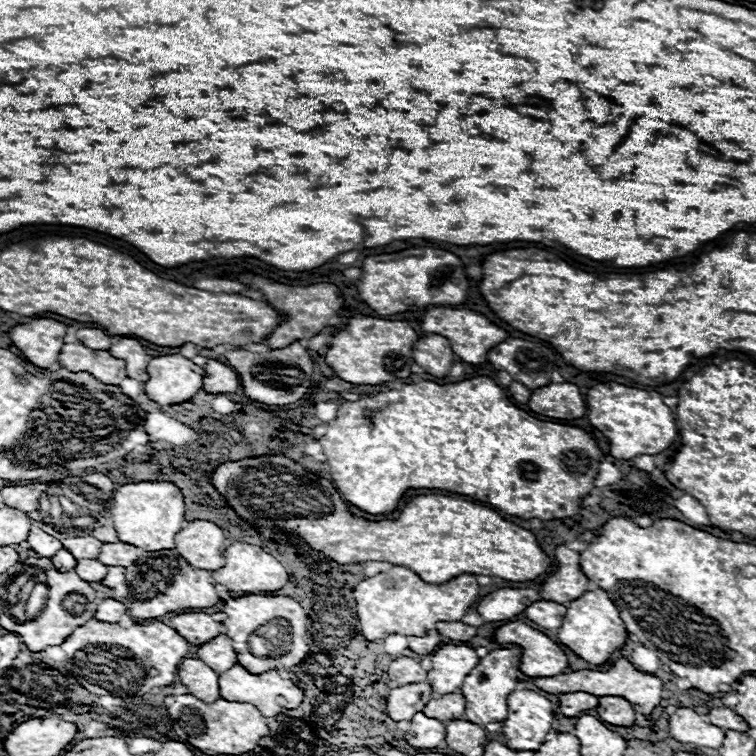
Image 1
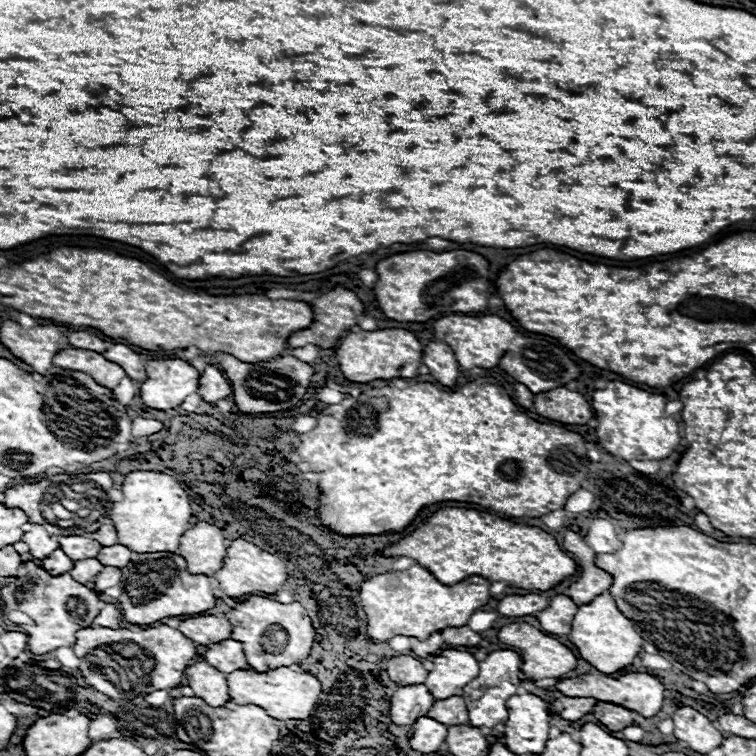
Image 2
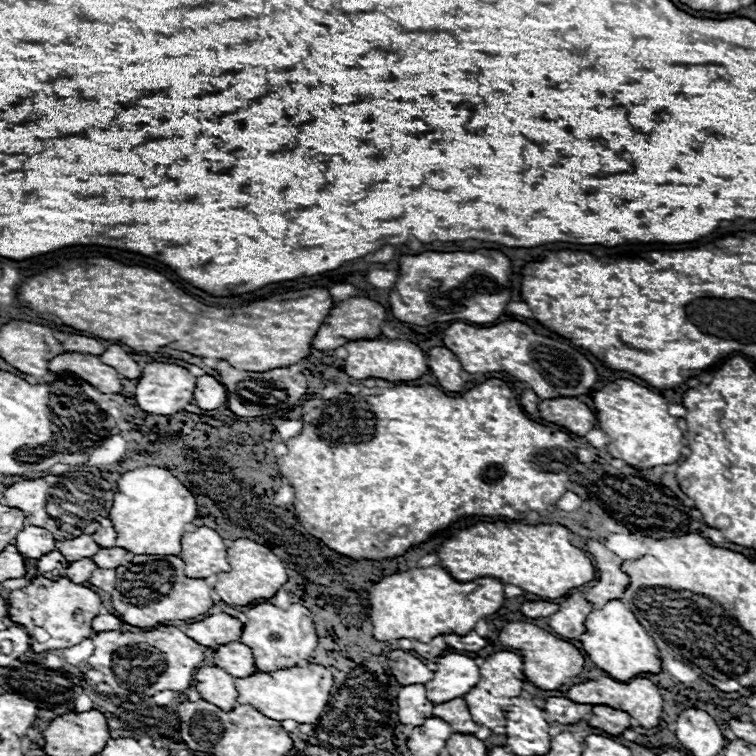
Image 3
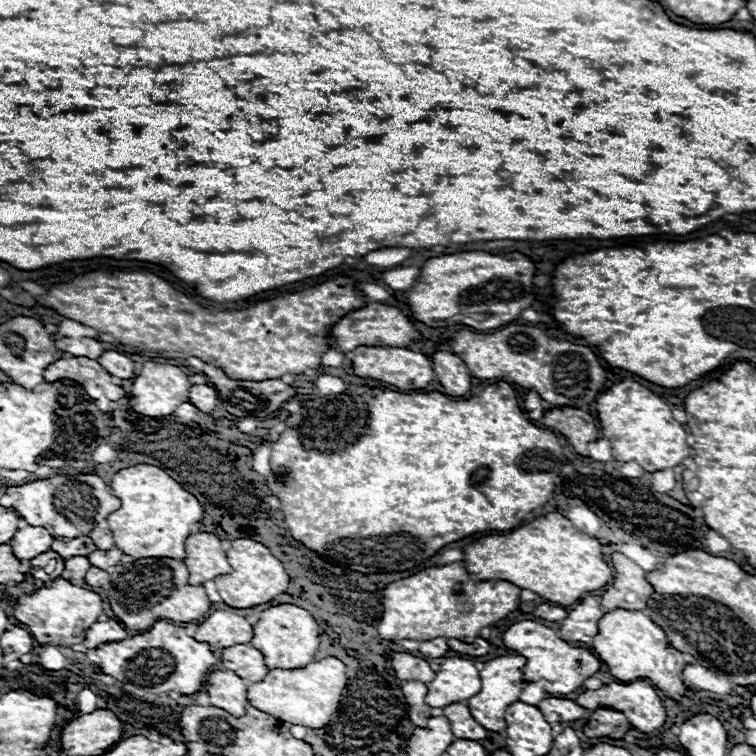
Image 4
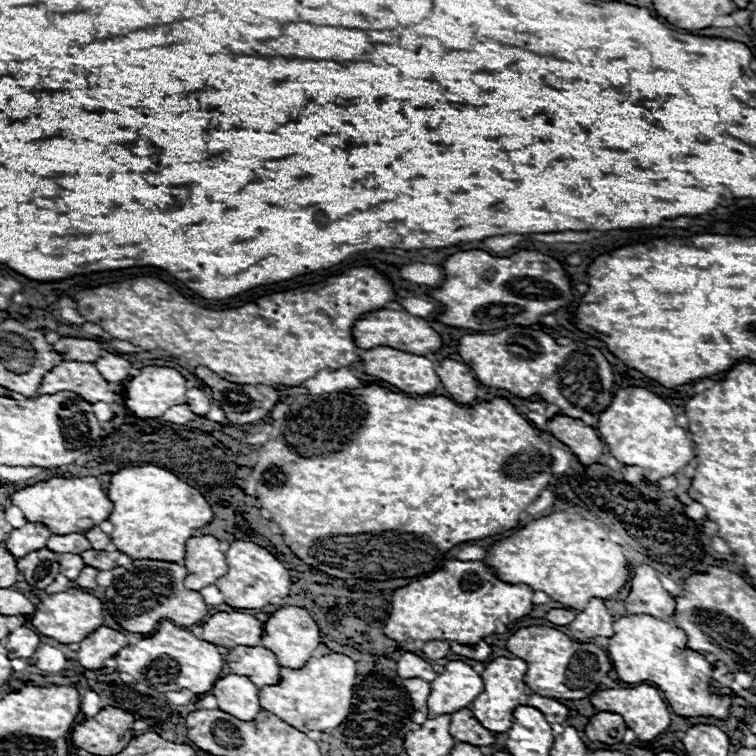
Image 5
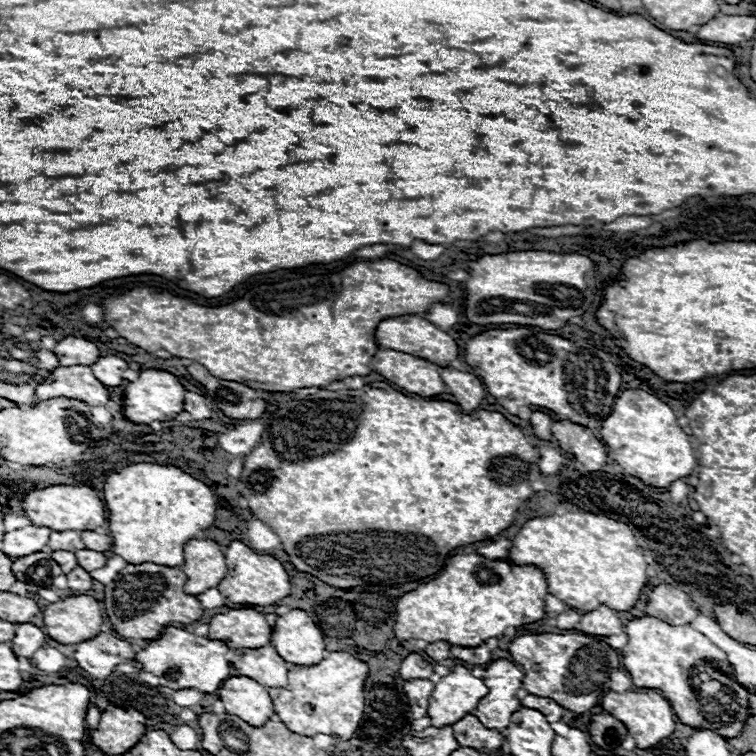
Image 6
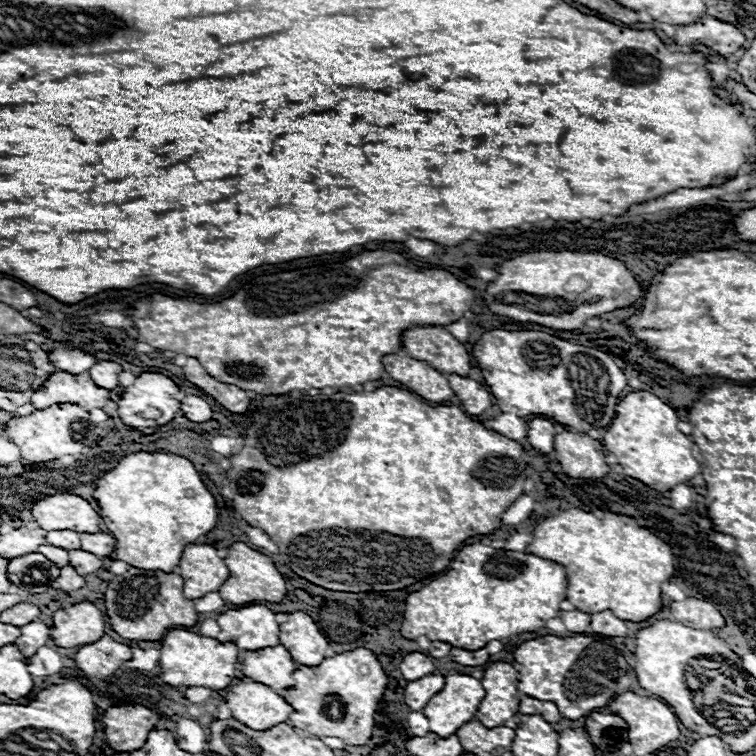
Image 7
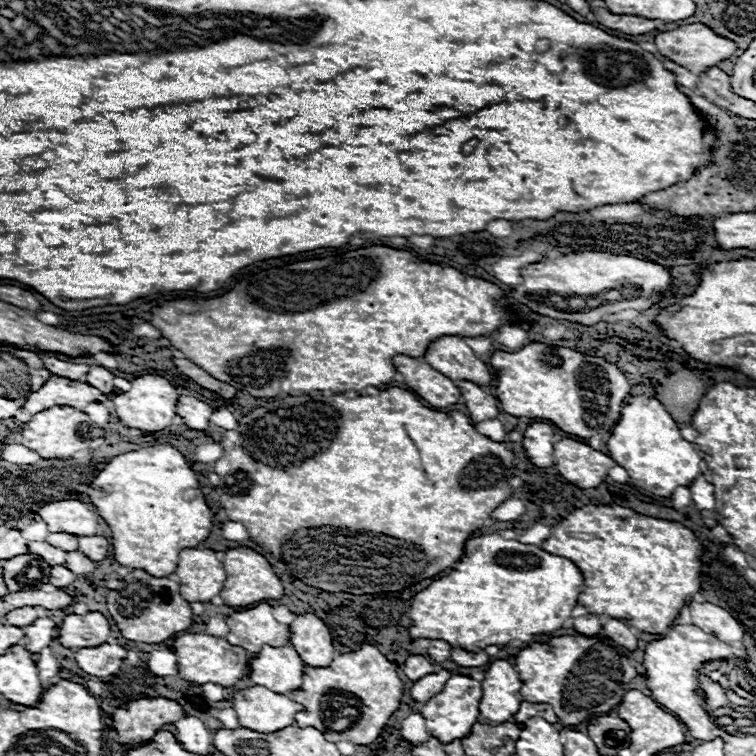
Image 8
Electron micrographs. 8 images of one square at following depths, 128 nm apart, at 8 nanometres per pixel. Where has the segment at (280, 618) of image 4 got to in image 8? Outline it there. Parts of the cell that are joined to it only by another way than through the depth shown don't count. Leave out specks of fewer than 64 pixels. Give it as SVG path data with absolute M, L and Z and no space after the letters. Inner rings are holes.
M302 614L290 624L290 642L308 666L324 668L334 658L330 628L314 614Z

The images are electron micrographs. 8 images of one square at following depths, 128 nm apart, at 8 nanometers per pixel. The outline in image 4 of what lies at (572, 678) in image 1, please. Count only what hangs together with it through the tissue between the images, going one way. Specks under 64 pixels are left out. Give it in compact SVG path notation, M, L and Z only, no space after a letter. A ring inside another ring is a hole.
M636 680L636 682L632 682L632 684L612 682L612 684L608 684L608 686L602 688L602 690L586 690L584 694L578 696L576 702L578 702L580 706L588 708L588 710L614 708L614 710L626 714L626 718L630 720L630 724L632 724L636 730L644 732L644 734L660 728L660 726L666 722L666 710L664 710L664 706L662 706L662 700L660 700L660 696L656 694L656 688L650 686L646 680Z

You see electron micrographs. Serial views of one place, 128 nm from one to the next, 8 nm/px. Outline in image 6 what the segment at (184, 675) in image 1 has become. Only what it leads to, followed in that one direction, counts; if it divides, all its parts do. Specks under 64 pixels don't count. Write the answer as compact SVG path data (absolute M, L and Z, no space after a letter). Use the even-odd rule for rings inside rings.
M232 676L224 680L224 684L218 688L218 694L228 714L242 718L254 728L266 724L270 718L276 718L268 690L256 680L246 676Z

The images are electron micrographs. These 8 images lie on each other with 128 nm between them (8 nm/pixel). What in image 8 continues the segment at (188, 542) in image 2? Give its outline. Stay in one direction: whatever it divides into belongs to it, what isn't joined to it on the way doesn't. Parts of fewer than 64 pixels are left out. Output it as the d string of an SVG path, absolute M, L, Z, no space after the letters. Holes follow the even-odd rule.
M186 548L180 552L176 568L180 594L186 602L210 602L220 594L226 580L222 562L214 550Z

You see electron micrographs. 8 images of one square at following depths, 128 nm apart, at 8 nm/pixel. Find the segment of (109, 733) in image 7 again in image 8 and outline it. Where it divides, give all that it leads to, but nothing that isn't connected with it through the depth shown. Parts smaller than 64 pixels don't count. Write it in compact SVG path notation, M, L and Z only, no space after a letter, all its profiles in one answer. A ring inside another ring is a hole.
M140 698L114 710L114 730L122 744L144 744L162 730L164 724L174 724L184 718L184 710L176 700Z

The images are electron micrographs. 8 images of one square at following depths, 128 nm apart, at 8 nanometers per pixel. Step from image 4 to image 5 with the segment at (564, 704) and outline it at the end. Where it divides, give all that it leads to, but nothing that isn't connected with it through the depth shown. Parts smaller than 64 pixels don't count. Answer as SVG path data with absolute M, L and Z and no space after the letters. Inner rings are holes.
M532 694L532 696L528 696L526 704L538 708L550 724L562 724L568 718L568 708L564 704L560 704L558 700L554 700L554 698L544 698L544 696Z

